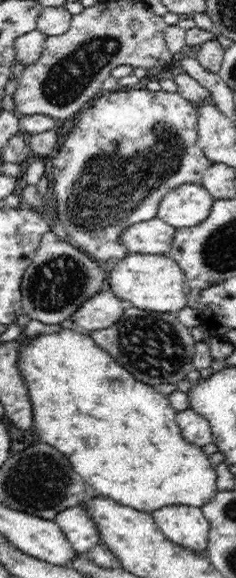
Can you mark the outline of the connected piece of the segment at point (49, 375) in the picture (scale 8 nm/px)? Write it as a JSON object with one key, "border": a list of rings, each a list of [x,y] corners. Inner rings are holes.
{"border":[[[76,328],[70,330],[66,329],[64,331],[60,331],[60,333],[52,333],[52,335],[40,335],[38,337],[34,338],[27,338],[24,336],[21,336],[20,338],[25,338],[25,342],[23,343],[23,346],[19,349],[19,368],[21,369],[23,378],[26,379],[26,383],[28,385],[28,393],[30,393],[30,401],[32,401],[32,407],[34,407],[34,427],[36,427],[36,431],[38,431],[38,435],[40,435],[40,439],[44,441],[44,443],[50,443],[52,447],[56,447],[60,453],[64,453],[68,459],[70,459],[70,463],[72,463],[72,467],[74,467],[74,471],[84,479],[85,482],[90,485],[90,487],[94,488],[94,491],[98,493],[98,496],[106,497],[113,499],[114,501],[117,501],[118,503],[121,503],[122,505],[133,507],[134,509],[137,509],[138,511],[142,512],[148,512],[152,513],[153,511],[156,511],[157,509],[160,509],[161,507],[166,507],[169,505],[184,505],[184,506],[190,506],[190,507],[197,507],[201,508],[204,504],[210,503],[213,500],[213,497],[218,493],[217,491],[217,471],[215,470],[215,467],[212,466],[212,462],[209,460],[209,455],[204,452],[202,447],[198,447],[197,445],[194,445],[193,443],[190,443],[189,441],[186,441],[184,439],[184,436],[181,434],[181,431],[179,430],[179,425],[177,424],[177,411],[170,406],[169,399],[165,397],[164,395],[161,395],[157,390],[155,386],[148,385],[147,383],[142,383],[141,381],[138,381],[131,373],[128,373],[127,369],[124,369],[124,367],[120,367],[118,363],[116,363],[116,360],[108,354],[108,352],[104,351],[102,348],[98,347],[94,343],[94,340],[92,340],[89,333],[84,333],[81,330],[78,330]]]}

